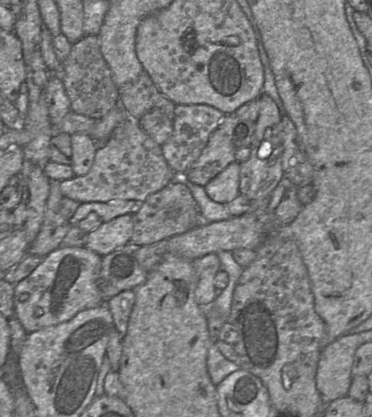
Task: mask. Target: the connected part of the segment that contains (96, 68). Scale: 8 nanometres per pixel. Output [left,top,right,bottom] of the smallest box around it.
[61,35,119,119]

